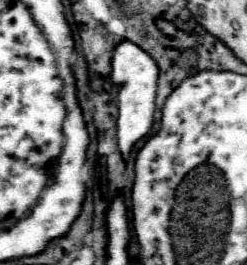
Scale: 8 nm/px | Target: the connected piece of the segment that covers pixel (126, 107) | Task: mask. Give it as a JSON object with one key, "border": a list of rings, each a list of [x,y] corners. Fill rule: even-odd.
{"border":[[[130,41],[118,43],[112,55],[112,83],[118,87],[118,145],[122,159],[130,159],[132,147],[150,133],[154,123],[154,111],[156,111],[156,83],[158,83],[158,65],[154,59],[142,51],[138,45]]]}

